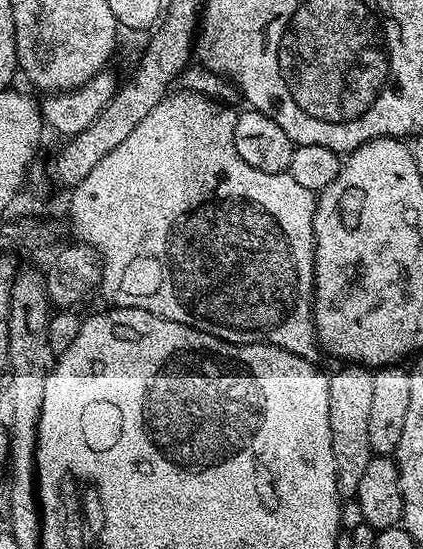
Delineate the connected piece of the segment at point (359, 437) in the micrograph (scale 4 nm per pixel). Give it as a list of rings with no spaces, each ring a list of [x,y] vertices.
[[[351,363],[328,377],[330,391],[330,431],[336,464],[336,482],[341,498],[355,498],[358,482],[366,472],[366,463],[374,456],[369,438],[370,399],[373,398],[373,370]]]

